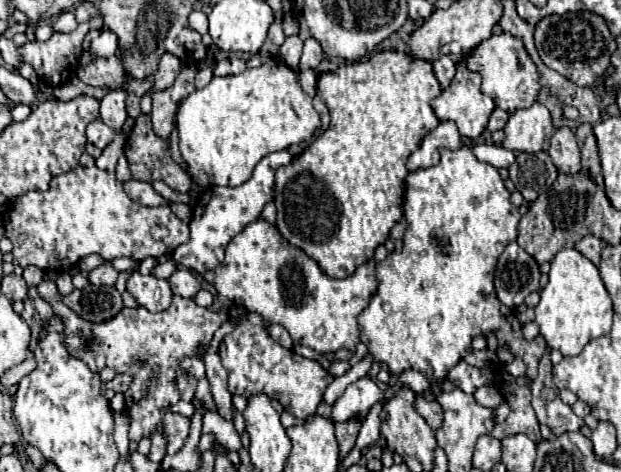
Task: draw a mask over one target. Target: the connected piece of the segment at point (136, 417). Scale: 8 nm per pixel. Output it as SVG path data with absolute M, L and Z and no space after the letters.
M174 295L172 305L160 313L150 313L144 307L124 307L116 317L100 323L86 321L68 307L54 315L64 321L64 345L68 345L68 353L72 353L72 357L84 361L94 373L110 367L114 373L130 373L134 377L124 393L126 413L130 417L130 439L140 441L142 437L162 431L166 437L166 453L174 455L184 447L190 429L188 417L170 411L170 407L180 401L176 377L186 375L180 361L184 357L200 357L220 325L226 321L238 323L246 315L246 309L222 307L214 311L196 305L192 299Z

